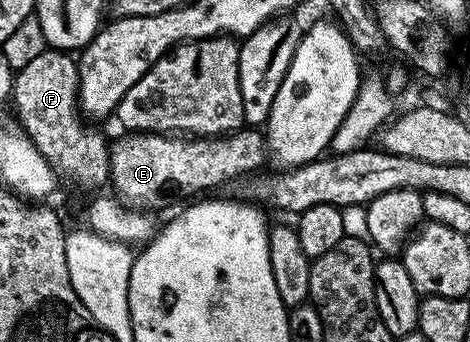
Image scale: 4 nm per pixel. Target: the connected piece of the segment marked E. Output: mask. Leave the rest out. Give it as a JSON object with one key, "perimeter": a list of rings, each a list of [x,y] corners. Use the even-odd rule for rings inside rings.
{"perimeter":[[[254,127],[235,129],[221,137],[133,131],[122,136],[126,137],[110,145],[109,184],[114,185],[113,192],[119,201],[143,211],[160,208],[174,189],[200,195],[204,189],[214,189],[225,181],[237,182],[247,175],[257,174],[261,170],[258,168],[268,161],[265,136]]]}

